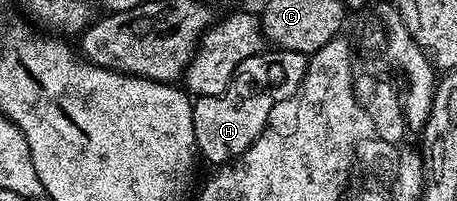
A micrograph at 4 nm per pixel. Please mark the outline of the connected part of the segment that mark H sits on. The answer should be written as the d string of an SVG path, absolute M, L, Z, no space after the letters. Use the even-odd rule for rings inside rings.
M270 48L264 53L256 53L251 59L243 59L229 80L223 95L198 97L193 101L193 122L195 123L195 143L198 154L210 161L210 166L228 165L255 139L266 132L269 116L280 101L294 96L301 88L301 80L309 66L309 57L303 53L286 49Z

